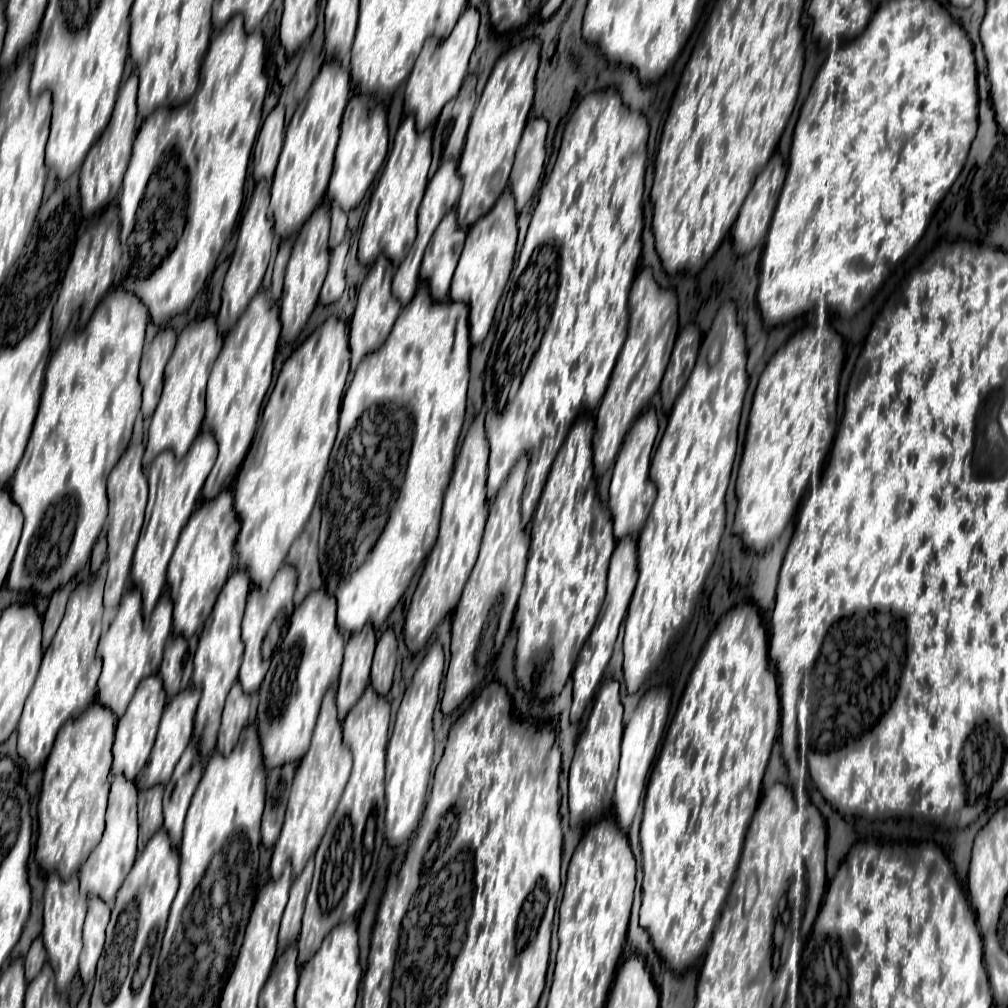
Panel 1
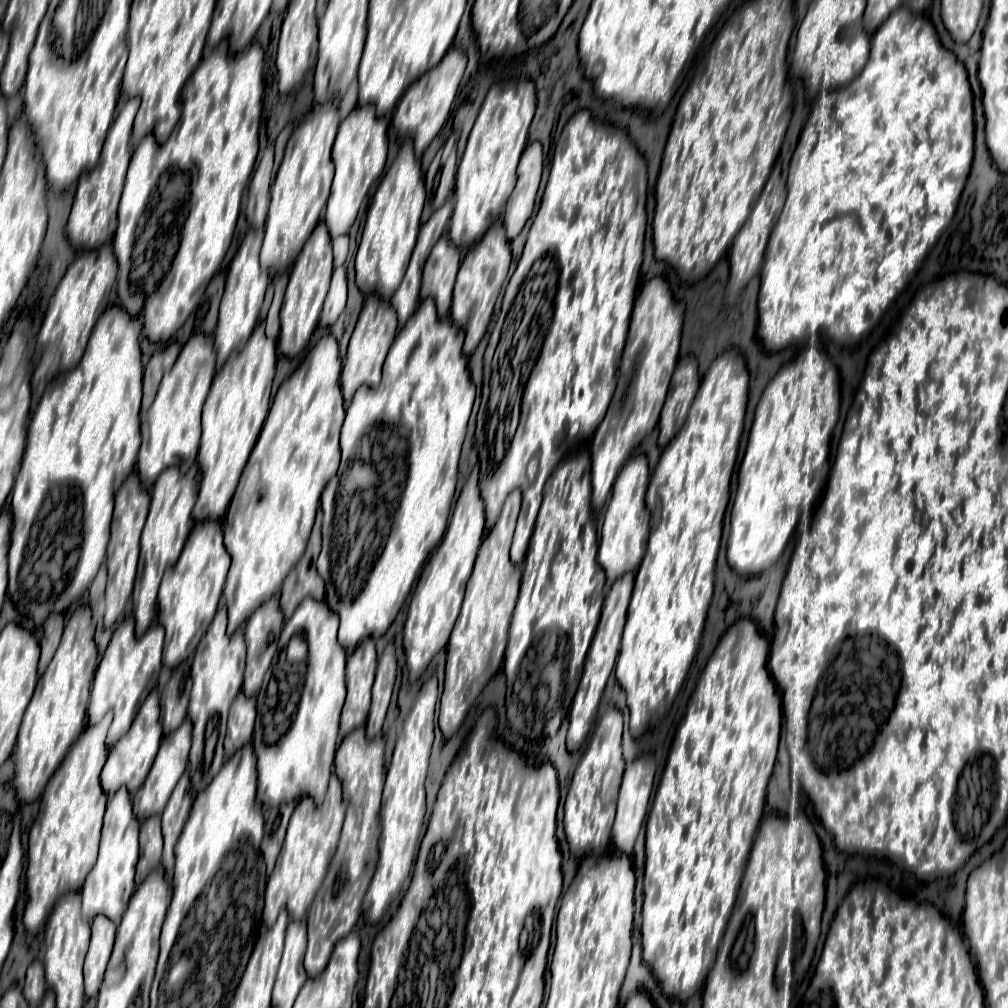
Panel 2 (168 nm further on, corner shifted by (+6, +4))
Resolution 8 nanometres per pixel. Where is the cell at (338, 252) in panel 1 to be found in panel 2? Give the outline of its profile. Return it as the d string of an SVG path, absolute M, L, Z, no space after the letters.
M337 268L333 272L333 278L331 278L331 288L329 288L319 324L323 328L327 328L333 322L337 322L337 318L345 310L345 302L347 302L347 274L343 268Z

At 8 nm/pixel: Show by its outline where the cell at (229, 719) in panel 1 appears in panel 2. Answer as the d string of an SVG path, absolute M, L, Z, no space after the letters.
M243 692L235 698L231 712L229 712L229 724L227 724L227 736L225 736L225 754L233 756L239 748L251 742L253 738L253 726L255 726L255 698L247 698Z

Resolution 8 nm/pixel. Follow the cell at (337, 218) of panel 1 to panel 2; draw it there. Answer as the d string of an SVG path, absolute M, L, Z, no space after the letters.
M339 236L333 238L333 254L335 254L335 264L345 264L347 260L347 252L349 252L349 238L347 236Z

